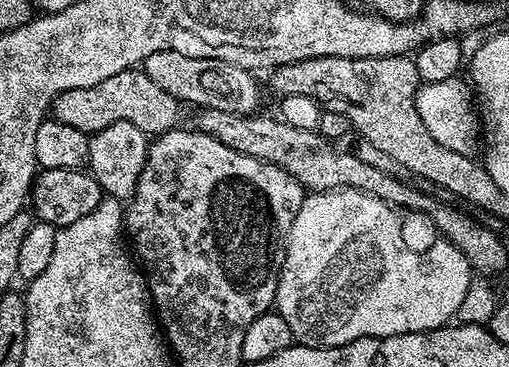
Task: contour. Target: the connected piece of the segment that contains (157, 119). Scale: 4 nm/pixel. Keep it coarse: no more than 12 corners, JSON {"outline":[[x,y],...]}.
{"outline":[[138,67],[65,90],[54,119],[85,133],[180,123],[181,101]]}

